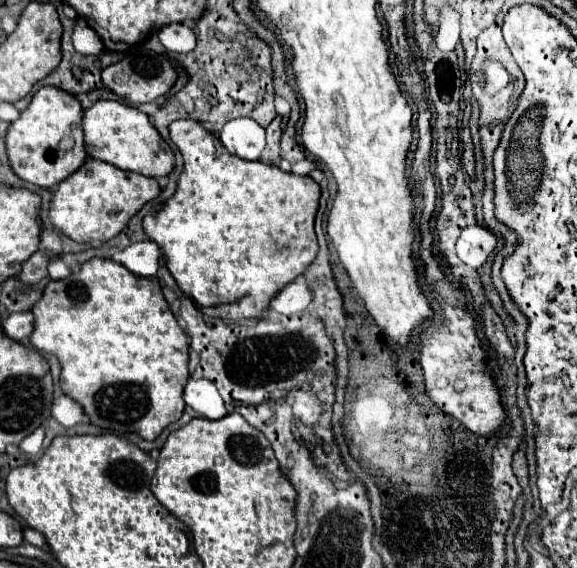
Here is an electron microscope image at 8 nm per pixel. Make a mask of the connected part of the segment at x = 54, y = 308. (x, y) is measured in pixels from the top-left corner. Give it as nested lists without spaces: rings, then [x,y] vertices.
[[[92,258],[80,266],[78,272],[72,272],[68,278],[62,280],[50,280],[42,292],[42,298],[32,306],[30,310],[34,314],[34,330],[30,334],[30,344],[38,352],[46,352],[58,358],[62,372],[60,372],[60,386],[66,396],[76,400],[82,408],[84,414],[90,418],[92,424],[100,426],[102,430],[112,430],[112,432],[140,432],[144,440],[154,440],[170,422],[176,422],[182,412],[184,412],[184,400],[182,400],[182,390],[188,380],[188,336],[180,328],[178,320],[174,318],[172,310],[168,308],[168,302],[162,296],[162,288],[158,278],[142,278],[126,270],[122,264],[114,260],[104,260],[104,258]]]

